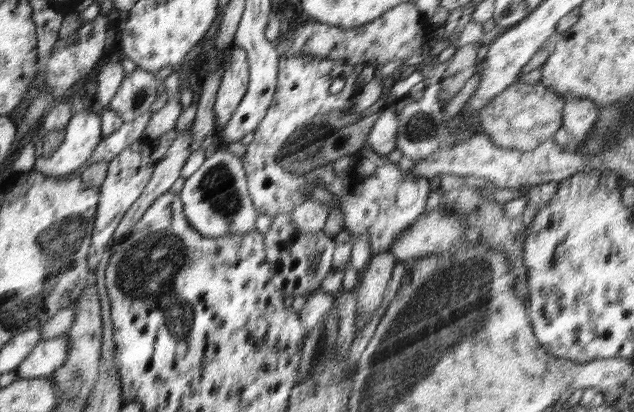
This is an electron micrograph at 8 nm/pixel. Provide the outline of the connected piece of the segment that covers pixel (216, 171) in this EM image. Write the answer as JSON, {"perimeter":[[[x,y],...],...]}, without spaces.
{"perimeter":[[[219,143],[215,154],[205,159],[201,167],[185,179],[183,189],[178,195],[185,219],[199,234],[217,238],[228,232],[245,234],[256,230],[258,213],[253,208],[242,159],[228,152],[223,144]]]}

